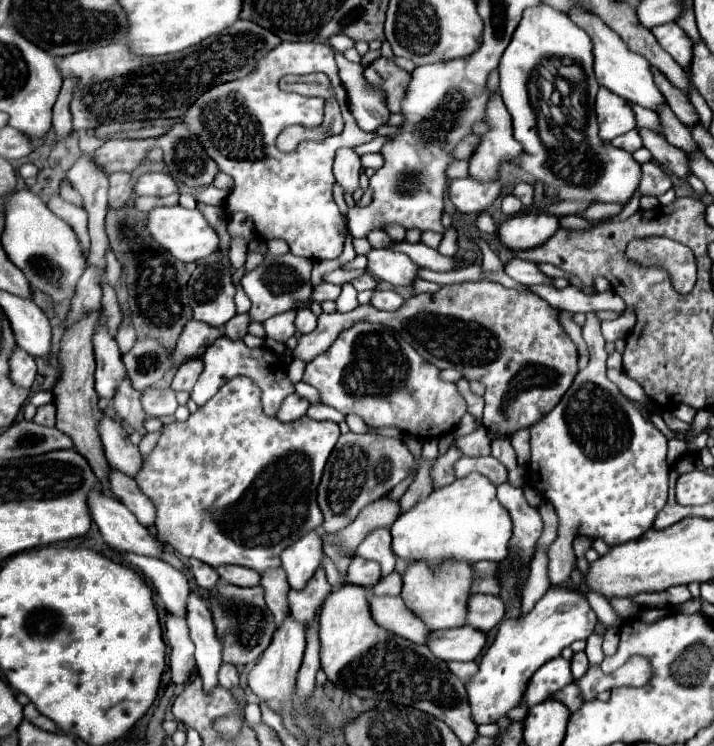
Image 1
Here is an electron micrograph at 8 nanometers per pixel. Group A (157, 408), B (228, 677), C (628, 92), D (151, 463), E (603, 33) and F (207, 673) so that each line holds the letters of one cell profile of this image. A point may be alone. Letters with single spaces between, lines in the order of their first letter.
A
B
C E
D
F

